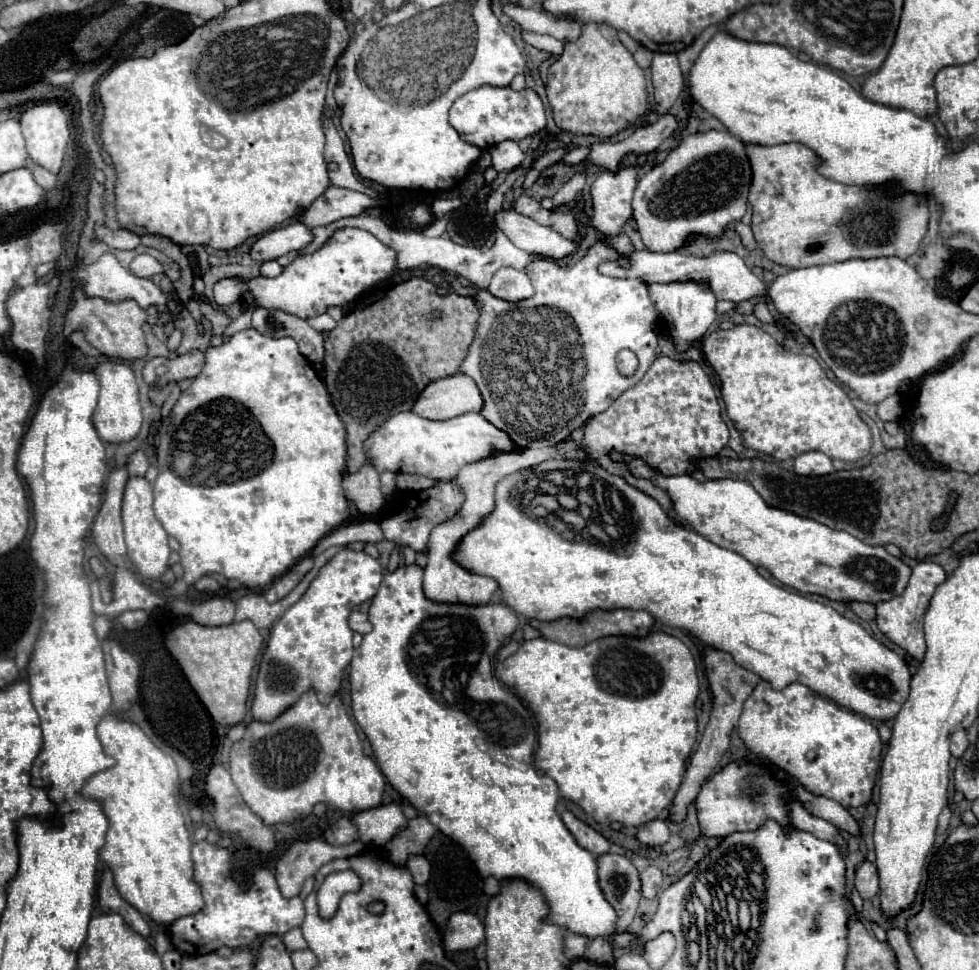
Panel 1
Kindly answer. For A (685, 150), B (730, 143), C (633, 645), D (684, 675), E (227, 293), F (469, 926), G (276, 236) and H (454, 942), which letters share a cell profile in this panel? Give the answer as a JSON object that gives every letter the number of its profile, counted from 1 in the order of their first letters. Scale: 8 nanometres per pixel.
{"A":1,"B":1,"C":2,"D":2,"E":3,"F":4,"G":5,"H":4}

